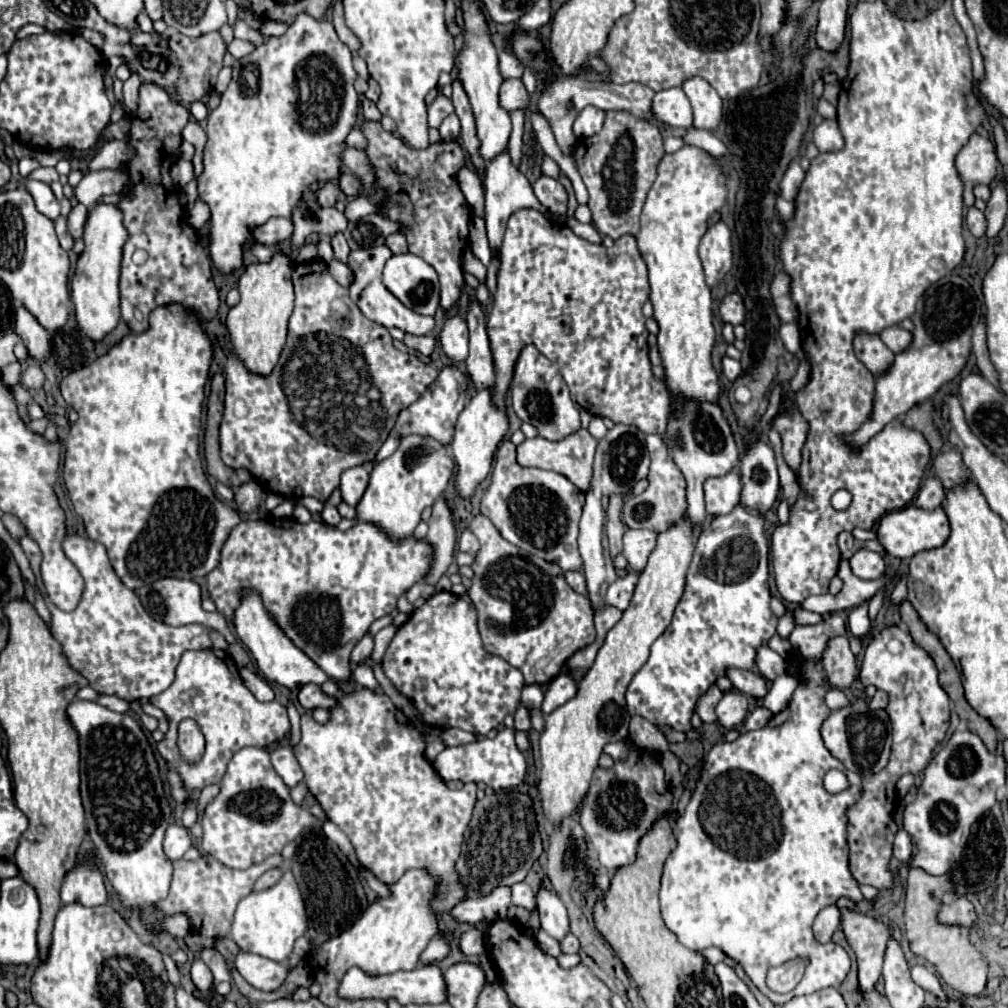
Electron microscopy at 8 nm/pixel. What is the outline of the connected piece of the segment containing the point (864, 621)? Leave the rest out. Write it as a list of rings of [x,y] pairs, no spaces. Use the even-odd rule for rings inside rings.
[[[864,601],[862,605],[854,607],[850,611],[850,617],[848,617],[848,625],[850,625],[850,633],[854,637],[864,637],[870,629],[870,621],[868,621],[868,601]]]

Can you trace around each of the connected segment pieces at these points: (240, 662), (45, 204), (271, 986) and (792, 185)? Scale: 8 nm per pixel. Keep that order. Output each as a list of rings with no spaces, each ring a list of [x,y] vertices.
[[[234,643],[234,645],[230,645],[230,647],[228,647],[228,653],[232,655],[232,659],[236,661],[238,667],[246,667],[246,665],[250,663],[250,655],[244,651],[242,643]]]
[[[26,179],[26,189],[28,193],[34,197],[34,203],[38,207],[40,213],[44,213],[46,217],[50,217],[52,221],[60,217],[60,203],[58,199],[54,197],[50,185],[42,183],[42,181],[32,181],[32,179]]]
[[[238,953],[234,959],[234,967],[250,985],[262,991],[278,989],[288,975],[288,969],[282,963],[254,953]]]
[[[792,161],[788,171],[786,171],[786,175],[780,181],[780,191],[782,191],[782,197],[786,201],[794,201],[796,199],[796,193],[798,193],[798,187],[800,187],[802,179],[804,179],[802,167],[798,165],[798,161]]]

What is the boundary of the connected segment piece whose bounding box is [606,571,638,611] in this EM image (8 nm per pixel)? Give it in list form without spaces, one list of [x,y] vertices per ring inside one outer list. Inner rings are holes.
[[[628,571],[628,575],[624,579],[616,579],[616,583],[612,583],[610,589],[608,589],[606,603],[624,611],[628,607],[630,599],[632,599],[636,581],[638,581],[638,573],[636,571]]]

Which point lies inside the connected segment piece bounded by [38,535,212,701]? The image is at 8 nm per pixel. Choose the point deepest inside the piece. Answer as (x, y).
(109, 638)

